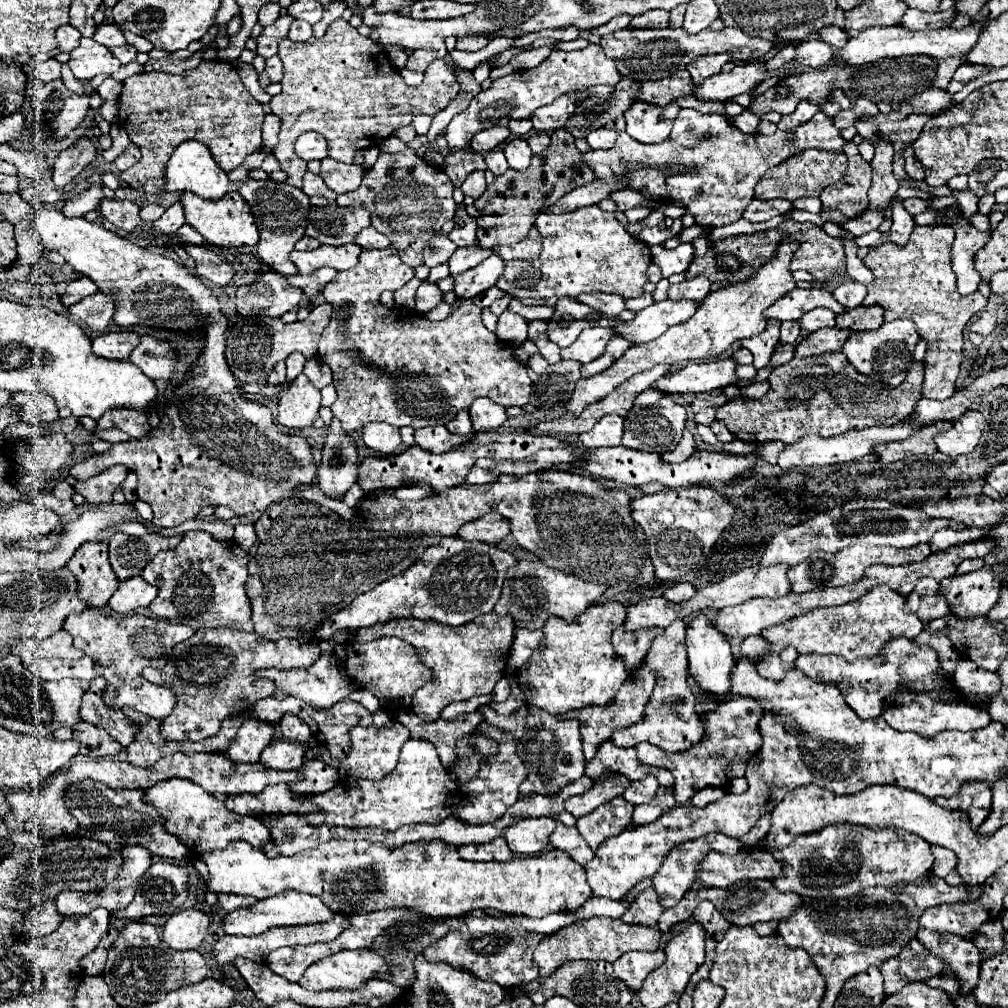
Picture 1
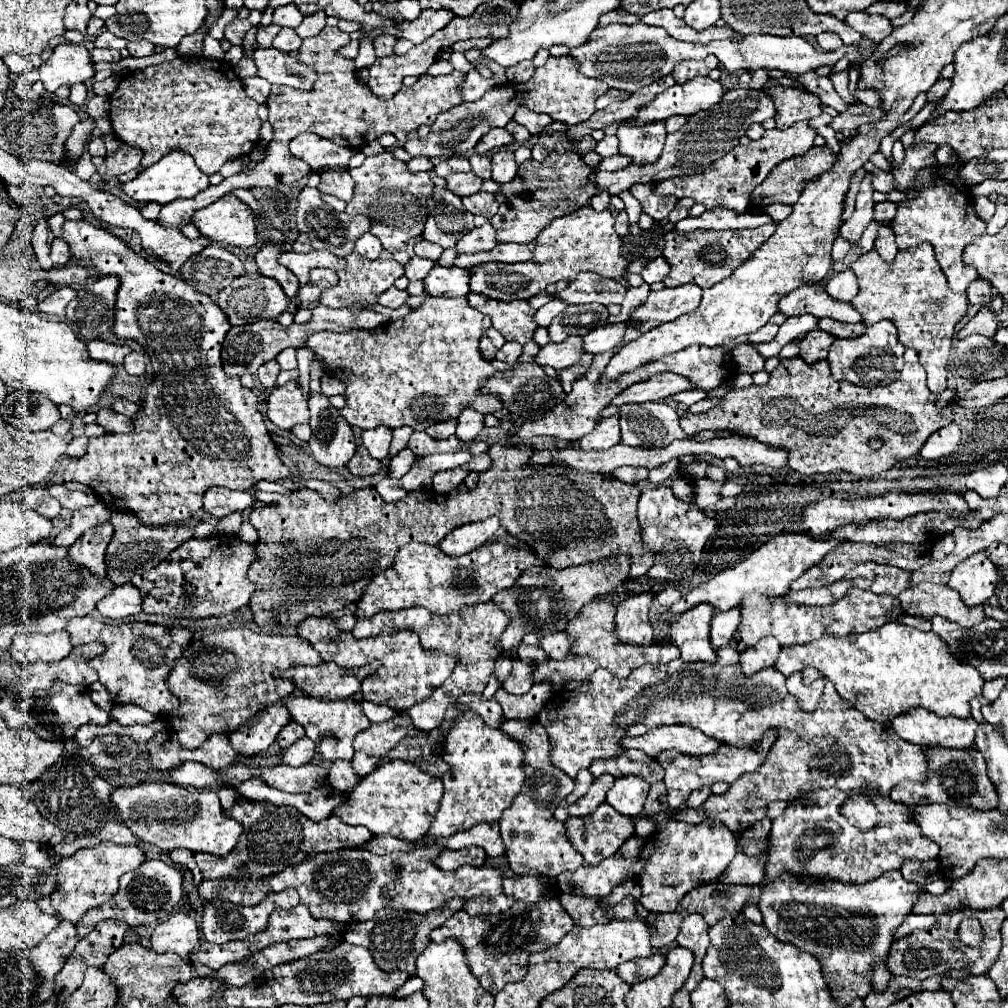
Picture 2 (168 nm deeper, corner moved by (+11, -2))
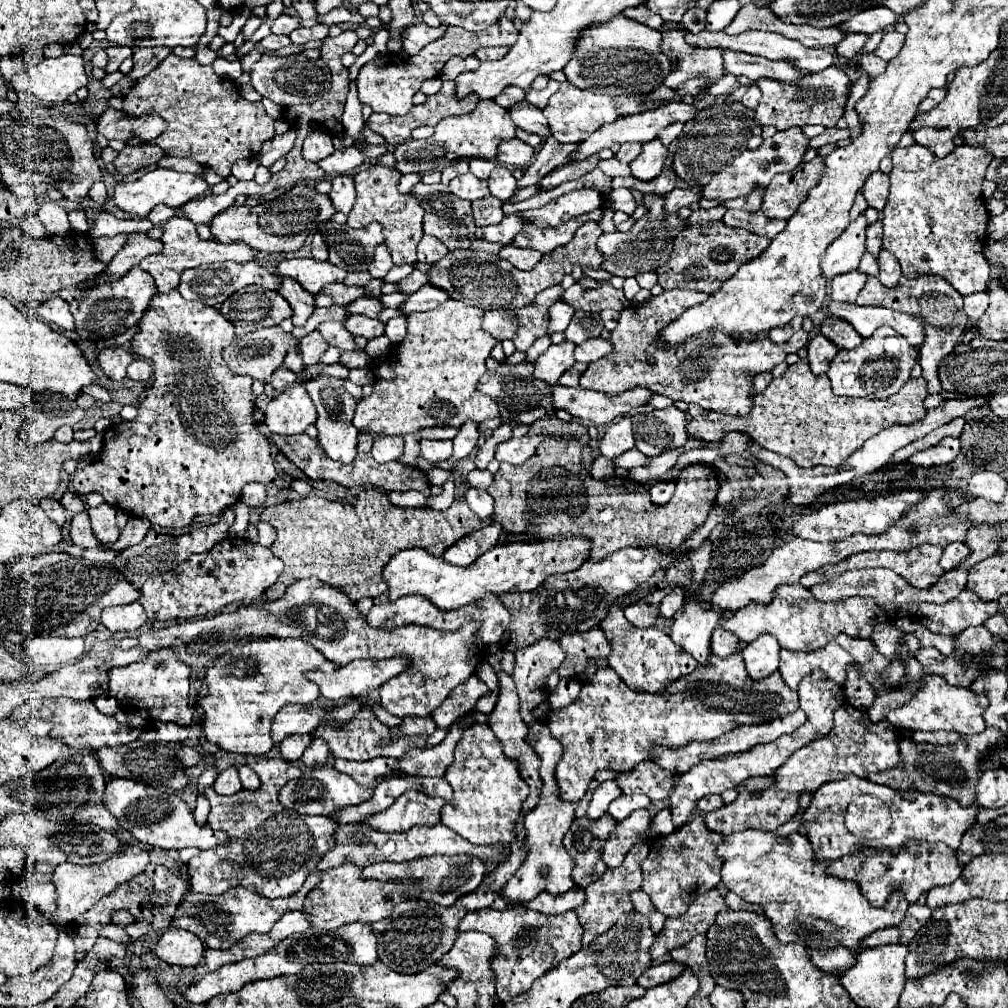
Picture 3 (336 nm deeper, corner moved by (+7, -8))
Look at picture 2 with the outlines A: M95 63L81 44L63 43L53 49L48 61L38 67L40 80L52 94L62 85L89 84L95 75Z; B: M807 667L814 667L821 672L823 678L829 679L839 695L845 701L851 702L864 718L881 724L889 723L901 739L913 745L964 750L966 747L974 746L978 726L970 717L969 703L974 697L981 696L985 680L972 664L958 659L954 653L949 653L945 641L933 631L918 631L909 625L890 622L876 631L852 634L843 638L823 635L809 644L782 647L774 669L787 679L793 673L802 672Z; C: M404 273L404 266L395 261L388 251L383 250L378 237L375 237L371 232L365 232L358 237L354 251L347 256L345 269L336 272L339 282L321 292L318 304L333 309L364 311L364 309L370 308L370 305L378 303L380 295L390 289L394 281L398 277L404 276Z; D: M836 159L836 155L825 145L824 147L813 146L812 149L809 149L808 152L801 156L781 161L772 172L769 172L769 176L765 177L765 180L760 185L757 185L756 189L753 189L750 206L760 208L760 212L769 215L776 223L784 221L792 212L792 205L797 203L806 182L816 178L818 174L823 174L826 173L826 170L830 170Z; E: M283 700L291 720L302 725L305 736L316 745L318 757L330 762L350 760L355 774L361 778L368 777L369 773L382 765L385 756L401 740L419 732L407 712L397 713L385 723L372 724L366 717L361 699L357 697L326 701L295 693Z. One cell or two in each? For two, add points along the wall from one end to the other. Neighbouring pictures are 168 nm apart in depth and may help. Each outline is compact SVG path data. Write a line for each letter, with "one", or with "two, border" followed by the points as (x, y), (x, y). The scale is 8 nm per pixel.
A: one
B: two, border (969, 717), (938, 716), (927, 708), (912, 707), (888, 722)
C: two, border (382, 249), (375, 259), (367, 258), (354, 251)
D: two, border (791, 206), (775, 202), (760, 208)
E: two, border (371, 723), (352, 739), (353, 754), (350, 759)

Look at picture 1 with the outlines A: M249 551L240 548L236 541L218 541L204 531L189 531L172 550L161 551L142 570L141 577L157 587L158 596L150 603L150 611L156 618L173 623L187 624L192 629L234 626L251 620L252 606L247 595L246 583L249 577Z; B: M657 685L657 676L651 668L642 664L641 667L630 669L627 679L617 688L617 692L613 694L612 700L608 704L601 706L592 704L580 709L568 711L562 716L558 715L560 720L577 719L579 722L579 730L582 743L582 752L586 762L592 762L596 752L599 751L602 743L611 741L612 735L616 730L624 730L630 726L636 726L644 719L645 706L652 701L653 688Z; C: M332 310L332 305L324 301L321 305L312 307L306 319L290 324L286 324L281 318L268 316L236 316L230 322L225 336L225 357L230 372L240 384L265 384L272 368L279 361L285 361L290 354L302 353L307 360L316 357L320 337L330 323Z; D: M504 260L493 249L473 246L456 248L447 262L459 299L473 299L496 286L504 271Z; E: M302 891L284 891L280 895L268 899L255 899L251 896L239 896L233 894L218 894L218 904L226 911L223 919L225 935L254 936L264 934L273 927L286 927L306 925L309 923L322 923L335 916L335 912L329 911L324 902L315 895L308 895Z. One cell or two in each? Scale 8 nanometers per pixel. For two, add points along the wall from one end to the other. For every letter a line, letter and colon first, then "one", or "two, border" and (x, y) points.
A: one
B: one
C: one
D: two, border (493, 251), (475, 266), (458, 272), (453, 276)
E: two, border (259, 900), (250, 906), (236, 908), (226, 913)

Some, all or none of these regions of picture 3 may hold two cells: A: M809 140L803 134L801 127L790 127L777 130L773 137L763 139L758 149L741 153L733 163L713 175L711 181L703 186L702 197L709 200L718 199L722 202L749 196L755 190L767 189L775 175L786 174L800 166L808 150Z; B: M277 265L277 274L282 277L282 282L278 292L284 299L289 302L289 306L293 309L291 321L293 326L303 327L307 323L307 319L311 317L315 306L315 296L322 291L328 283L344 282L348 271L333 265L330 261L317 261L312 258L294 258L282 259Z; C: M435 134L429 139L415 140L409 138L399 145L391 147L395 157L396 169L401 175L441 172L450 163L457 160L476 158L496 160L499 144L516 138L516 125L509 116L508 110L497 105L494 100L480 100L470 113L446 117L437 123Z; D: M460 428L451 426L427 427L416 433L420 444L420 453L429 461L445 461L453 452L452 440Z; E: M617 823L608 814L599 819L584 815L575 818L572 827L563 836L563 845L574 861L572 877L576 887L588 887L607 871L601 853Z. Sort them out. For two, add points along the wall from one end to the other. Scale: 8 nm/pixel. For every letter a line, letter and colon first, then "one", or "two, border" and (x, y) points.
A: one
B: two, border (282, 277), (289, 276), (294, 278), (314, 296)
C: one
D: two, border (419, 440), (424, 437), (451, 440)
E: one

